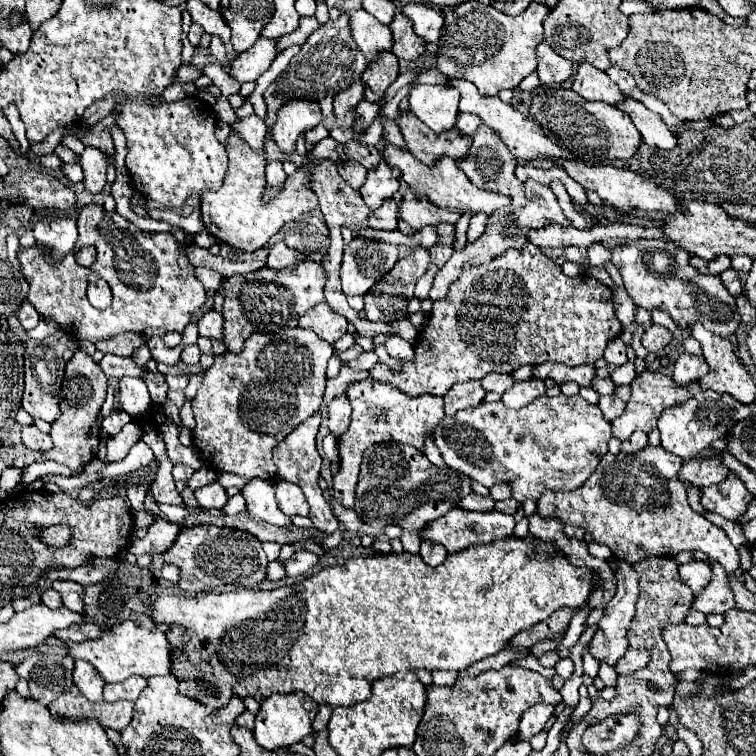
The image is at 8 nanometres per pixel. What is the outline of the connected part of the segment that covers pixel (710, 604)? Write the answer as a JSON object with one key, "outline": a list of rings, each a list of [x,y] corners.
{"outline":[[[709,560],[711,566],[711,582],[703,588],[703,592],[699,592],[695,596],[693,602],[693,610],[703,612],[703,614],[713,614],[713,612],[727,612],[731,608],[735,608],[735,596],[729,588],[729,576],[727,572],[723,572],[723,566],[715,560]]]}

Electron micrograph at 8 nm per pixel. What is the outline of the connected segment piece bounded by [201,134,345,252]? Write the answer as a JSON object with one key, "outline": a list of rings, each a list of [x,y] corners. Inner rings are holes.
{"outline":[[[229,134],[227,138],[227,156],[229,156],[229,170],[223,178],[221,188],[205,190],[201,196],[201,218],[207,226],[209,234],[213,234],[221,244],[227,244],[237,250],[255,252],[267,244],[267,240],[277,234],[287,222],[293,222],[297,216],[315,210],[317,196],[309,190],[309,174],[313,168],[315,158],[335,158],[341,160],[345,156],[343,144],[333,140],[331,136],[317,142],[311,152],[309,168],[299,168],[293,176],[287,176],[283,190],[279,196],[271,198],[269,202],[263,202],[263,190],[267,188],[265,180],[265,150],[253,150],[247,142],[243,142],[237,134]]]}

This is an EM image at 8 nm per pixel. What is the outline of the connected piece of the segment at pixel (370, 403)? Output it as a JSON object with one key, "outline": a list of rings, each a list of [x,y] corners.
{"outline":[[[375,378],[353,382],[345,390],[347,398],[351,400],[353,414],[351,414],[351,426],[349,430],[339,438],[339,454],[341,454],[341,468],[333,478],[333,496],[343,508],[353,508],[355,504],[355,488],[357,488],[357,476],[359,476],[359,464],[365,448],[373,444],[373,438],[383,440],[395,440],[401,444],[411,444],[415,448],[423,450],[423,438],[425,434],[433,434],[435,424],[443,420],[443,398],[435,396],[407,396],[399,392],[389,382],[379,382]]]}

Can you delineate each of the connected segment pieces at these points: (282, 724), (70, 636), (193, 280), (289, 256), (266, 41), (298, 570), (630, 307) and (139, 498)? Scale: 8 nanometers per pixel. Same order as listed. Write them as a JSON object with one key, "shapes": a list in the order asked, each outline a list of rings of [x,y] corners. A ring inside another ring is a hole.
{"shapes":[[[[301,692],[287,694],[287,696],[271,696],[265,700],[255,716],[255,740],[259,746],[267,750],[277,750],[277,748],[287,748],[303,740],[303,736],[311,734],[311,724],[319,712],[319,704],[311,700],[309,696],[305,698]]],[[[75,624],[75,626],[69,626],[69,628],[63,628],[59,632],[53,632],[53,636],[61,638],[61,640],[71,640],[71,642],[83,642],[87,638],[87,630],[83,624]]],[[[87,204],[87,206],[83,206],[83,208],[79,210],[79,216],[77,216],[77,232],[79,232],[79,238],[77,238],[77,242],[75,242],[75,248],[73,248],[65,258],[61,258],[61,260],[51,260],[51,258],[45,260],[45,252],[47,252],[47,250],[41,248],[41,246],[37,246],[37,244],[33,244],[31,248],[19,246],[19,254],[17,254],[17,260],[19,260],[19,264],[21,264],[21,274],[23,274],[23,278],[29,282],[27,302],[33,304],[35,310],[37,310],[43,318],[49,318],[49,320],[57,322],[57,324],[61,326],[61,330],[63,330],[69,338],[89,340],[89,342],[95,344],[95,342],[99,342],[99,340],[113,338],[113,336],[117,336],[117,334],[121,334],[121,332],[139,332],[139,334],[143,334],[145,338],[163,336],[165,332],[183,332],[183,328],[185,328],[185,326],[189,324],[189,320],[191,320],[191,314],[193,314],[195,310],[199,310],[201,304],[207,300],[207,292],[205,292],[203,284],[197,280],[197,276],[195,276],[195,266],[187,260],[187,254],[185,254],[183,244],[177,242],[173,234],[153,234],[153,232],[145,232],[145,230],[137,228],[135,224],[131,224],[129,220],[125,220],[123,216],[119,216],[117,212],[107,212],[107,210],[105,210],[103,206],[99,206],[99,204]],[[83,246],[93,246],[93,248],[97,250],[97,260],[95,260],[89,268],[83,268],[83,266],[79,266],[79,264],[75,262],[75,252],[77,252],[79,248],[83,248]],[[89,272],[97,272],[97,274],[109,284],[109,288],[111,288],[111,292],[113,292],[113,304],[111,304],[107,310],[95,310],[95,308],[89,304],[89,300],[87,300],[87,276],[89,276]]],[[[283,242],[273,244],[269,250],[269,256],[267,256],[267,266],[273,270],[283,270],[283,268],[295,266],[299,262],[303,262],[303,256],[297,254],[293,248],[285,246]]],[[[259,38],[247,52],[239,54],[233,62],[231,62],[231,76],[237,82],[253,82],[257,80],[275,60],[277,56],[277,40],[271,38]]],[[[299,550],[299,552],[295,552],[289,560],[285,560],[283,566],[285,566],[287,576],[289,576],[289,578],[295,578],[295,576],[301,576],[301,574],[305,574],[307,570],[311,570],[311,568],[317,564],[317,560],[319,560],[319,558],[317,558],[313,552]]],[[[605,264],[607,274],[613,280],[613,304],[615,304],[615,314],[621,320],[622,326],[629,326],[635,320],[635,302],[629,298],[629,294],[625,292],[623,280],[619,276],[619,270],[613,264]]],[[[143,482],[139,486],[127,488],[127,498],[129,498],[129,504],[131,504],[132,509],[143,509],[143,500],[147,496],[147,490],[149,490],[149,482]]]]}

